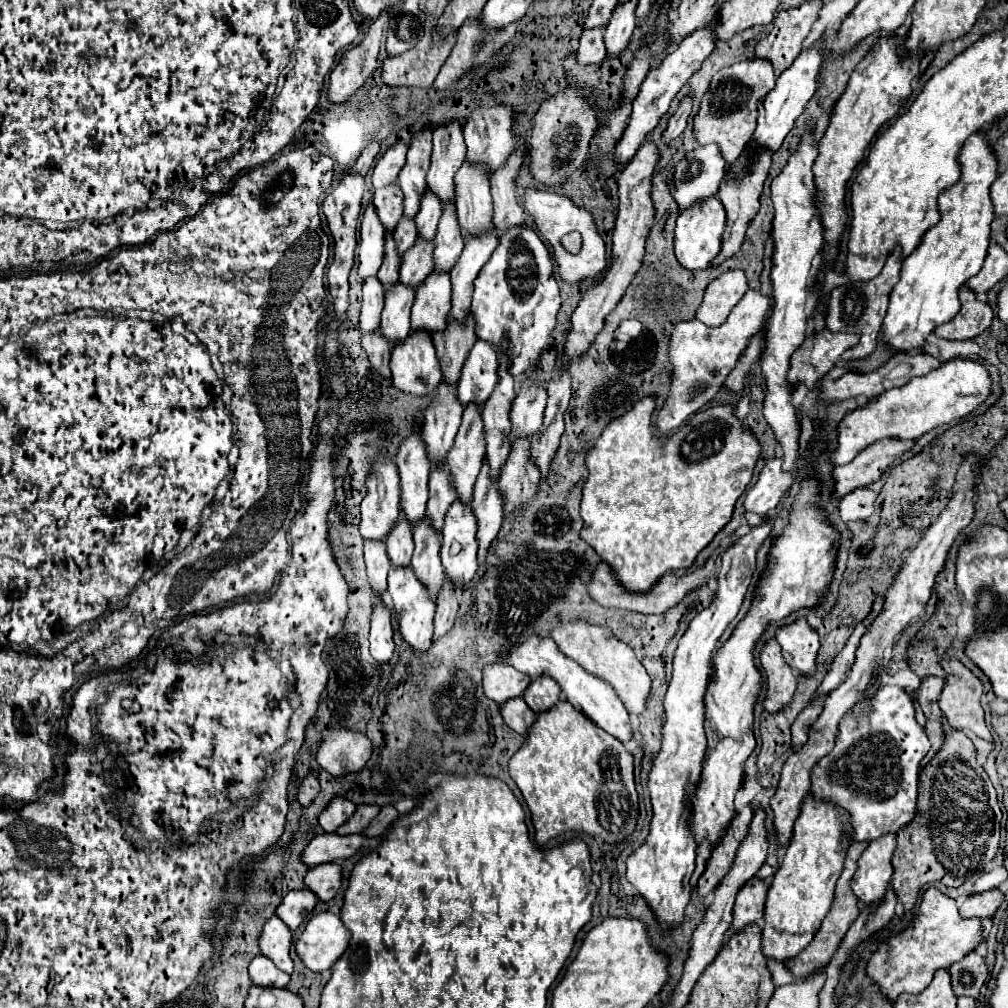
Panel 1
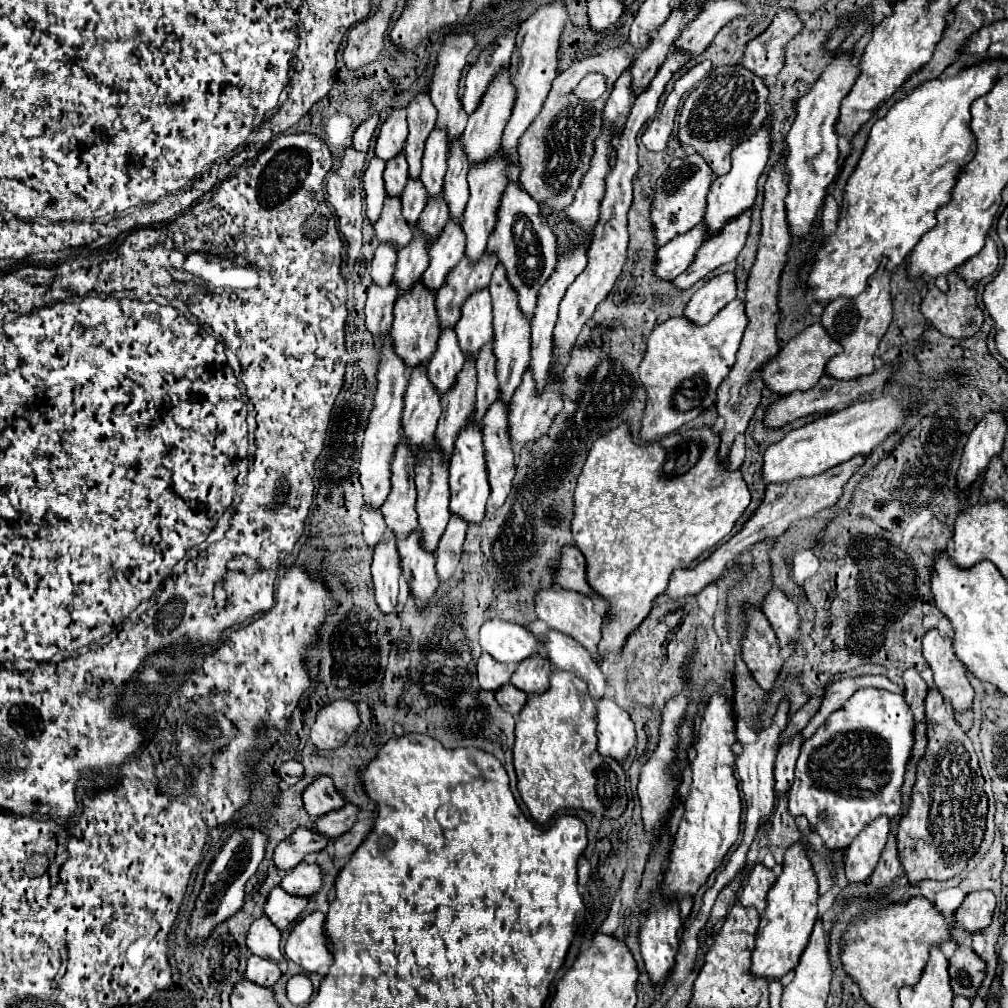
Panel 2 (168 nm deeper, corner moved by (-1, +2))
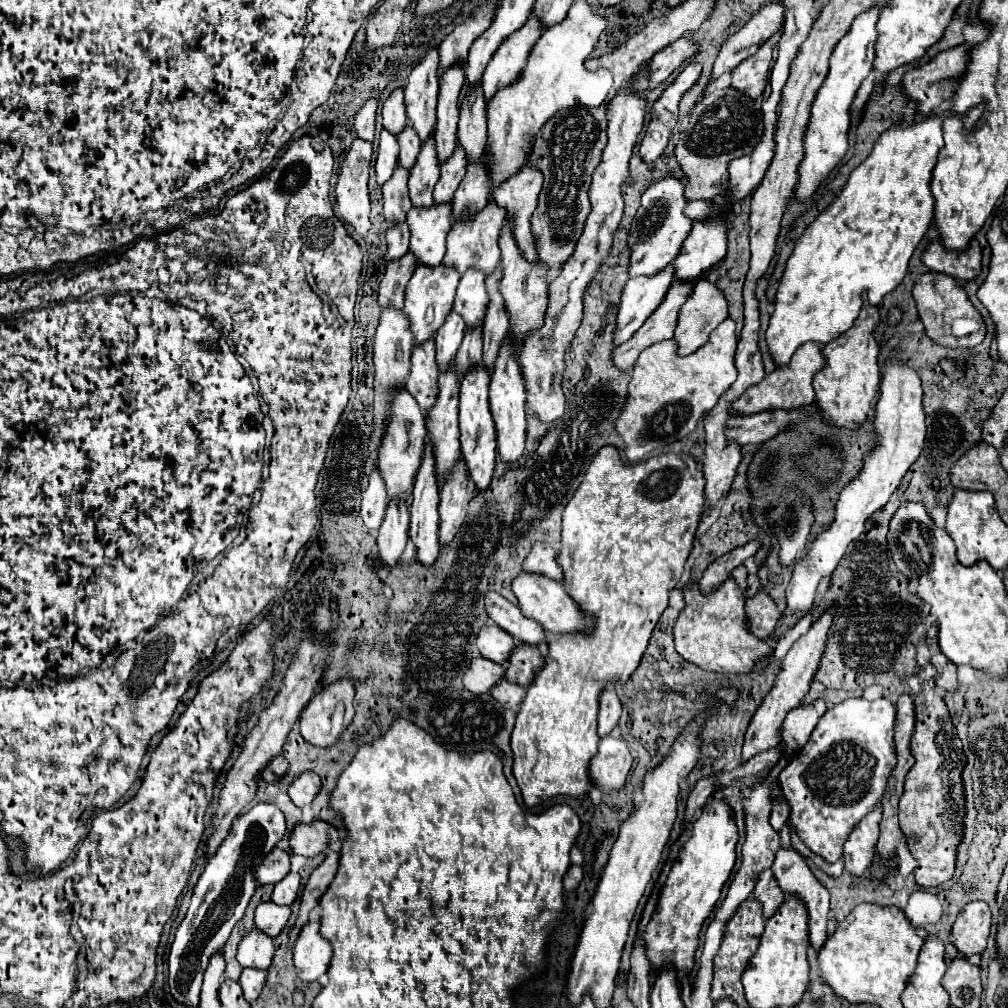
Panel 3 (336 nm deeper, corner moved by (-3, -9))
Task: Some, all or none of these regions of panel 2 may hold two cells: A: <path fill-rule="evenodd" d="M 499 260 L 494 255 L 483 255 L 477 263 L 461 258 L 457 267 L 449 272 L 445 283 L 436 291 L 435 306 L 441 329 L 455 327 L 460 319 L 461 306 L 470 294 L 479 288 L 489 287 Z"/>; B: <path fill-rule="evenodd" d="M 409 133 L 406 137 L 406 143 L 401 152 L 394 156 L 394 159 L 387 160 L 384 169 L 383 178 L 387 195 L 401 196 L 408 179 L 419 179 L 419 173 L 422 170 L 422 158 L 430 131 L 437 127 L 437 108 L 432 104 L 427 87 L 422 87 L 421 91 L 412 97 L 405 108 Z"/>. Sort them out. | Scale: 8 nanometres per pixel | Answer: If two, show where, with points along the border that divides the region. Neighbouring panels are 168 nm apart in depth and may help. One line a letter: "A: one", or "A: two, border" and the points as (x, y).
A: one
B: two, border (404, 149), (403, 153), (409, 178)

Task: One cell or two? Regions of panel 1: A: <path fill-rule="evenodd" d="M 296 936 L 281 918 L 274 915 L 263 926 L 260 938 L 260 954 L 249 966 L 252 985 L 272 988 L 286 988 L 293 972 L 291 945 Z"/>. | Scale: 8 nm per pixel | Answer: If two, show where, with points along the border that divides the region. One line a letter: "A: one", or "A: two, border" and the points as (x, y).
A: two, border (260, 954), (262, 953), (268, 957), (289, 975)

